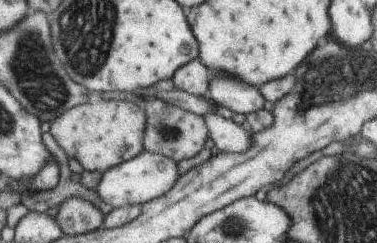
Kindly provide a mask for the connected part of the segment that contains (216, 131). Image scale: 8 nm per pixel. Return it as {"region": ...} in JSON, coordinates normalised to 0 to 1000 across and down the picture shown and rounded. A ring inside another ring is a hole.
{"region":[[[557,461],[538,481],[546,486],[546,519],[562,560],[560,597],[570,597],[578,617],[645,630],[666,609],[674,547],[663,551],[658,535],[647,535],[647,519],[615,490],[597,490],[573,461]]]}

